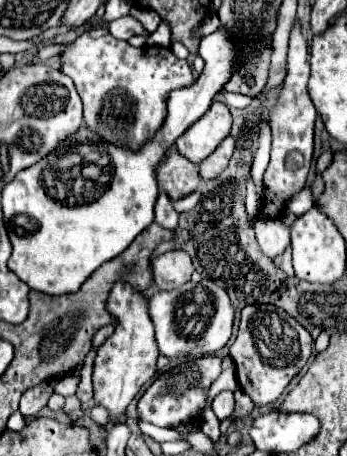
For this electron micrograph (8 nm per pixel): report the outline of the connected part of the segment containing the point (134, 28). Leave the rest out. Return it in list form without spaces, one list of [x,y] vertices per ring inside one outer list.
[[[123,16],[123,18],[117,18],[117,20],[109,22],[107,30],[111,32],[111,36],[115,36],[119,40],[129,40],[133,34],[145,34],[145,36],[149,36],[141,28],[141,24],[135,18],[131,18],[131,16]]]

